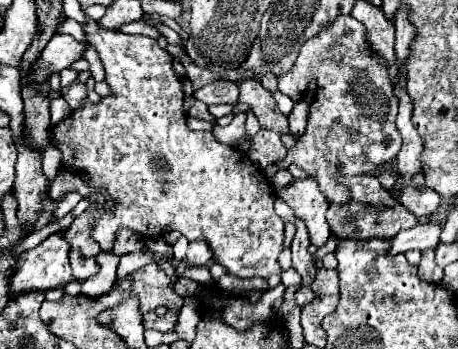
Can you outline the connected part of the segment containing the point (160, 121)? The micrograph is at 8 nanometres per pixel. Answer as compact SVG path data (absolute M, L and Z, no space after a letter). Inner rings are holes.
M89 16L83 24L83 32L87 42L99 52L107 72L107 82L111 80L109 84L113 94L103 98L99 104L86 99L80 109L71 111L65 120L51 128L51 144L61 152L61 164L65 168L87 174L87 184L91 188L103 188L107 192L87 196L87 212L101 214L91 230L91 236L97 240L101 250L113 248L117 230L121 228L143 238L157 238L159 234L177 230L187 240L207 240L213 260L231 276L269 278L271 274L281 274L277 258L283 250L285 224L281 224L281 218L273 208L273 186L243 150L219 144L211 132L193 132L187 128L183 112L185 78L175 74L173 56L167 50L161 50L149 36L107 30ZM107 196L111 198L109 210L105 208Z

